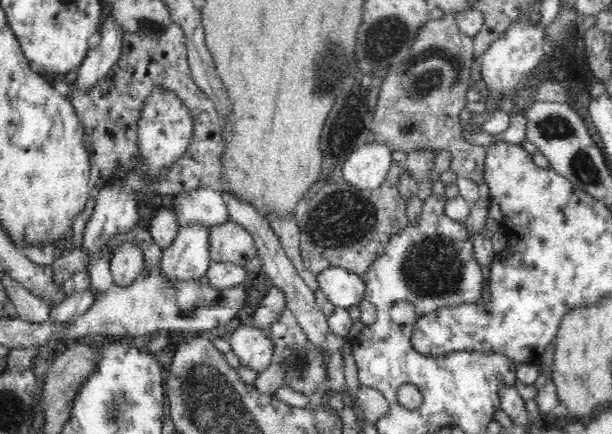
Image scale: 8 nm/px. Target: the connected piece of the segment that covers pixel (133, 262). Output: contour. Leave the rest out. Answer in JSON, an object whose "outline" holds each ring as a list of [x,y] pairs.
{"outline":[[[123,243],[110,257],[110,270],[115,284],[132,284],[144,271],[145,257],[137,243]]]}

